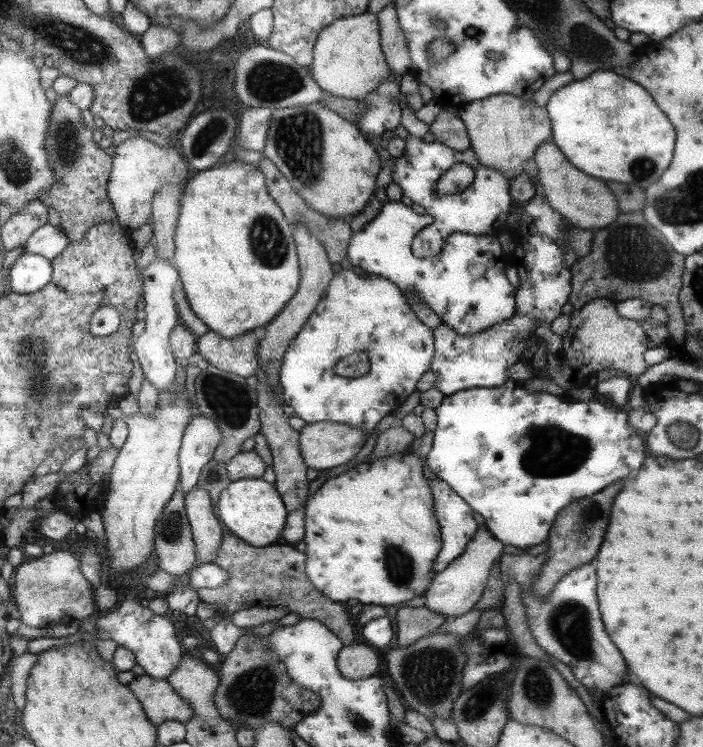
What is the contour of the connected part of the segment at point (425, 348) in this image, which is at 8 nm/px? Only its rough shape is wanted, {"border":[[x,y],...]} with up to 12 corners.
{"border":[[337,268],[290,342],[284,403],[371,434],[431,370],[434,330]]}

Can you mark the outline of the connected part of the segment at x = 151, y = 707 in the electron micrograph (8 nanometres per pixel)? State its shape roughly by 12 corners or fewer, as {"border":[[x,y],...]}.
{"border":[[146,674],[128,684],[156,727],[186,725],[192,707],[167,679]]}

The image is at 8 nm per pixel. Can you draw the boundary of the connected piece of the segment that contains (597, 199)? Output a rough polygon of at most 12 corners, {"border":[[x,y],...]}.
{"border":[[551,139],[534,162],[542,194],[573,227],[619,217],[606,184],[574,168]]}

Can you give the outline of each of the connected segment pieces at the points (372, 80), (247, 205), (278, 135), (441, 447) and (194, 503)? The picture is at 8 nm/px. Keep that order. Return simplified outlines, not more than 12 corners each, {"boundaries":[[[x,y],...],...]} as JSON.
{"boundaries":[[[377,14],[336,19],[314,48],[323,91],[366,98],[391,67]],[[264,173],[183,184],[173,262],[190,307],[234,338],[302,280]],[[320,103],[274,109],[263,154],[330,219],[370,203],[380,160]],[[523,382],[435,408],[426,466],[508,546],[636,478],[624,408]],[[209,492],[185,498],[198,562],[210,564],[224,534]]]}

